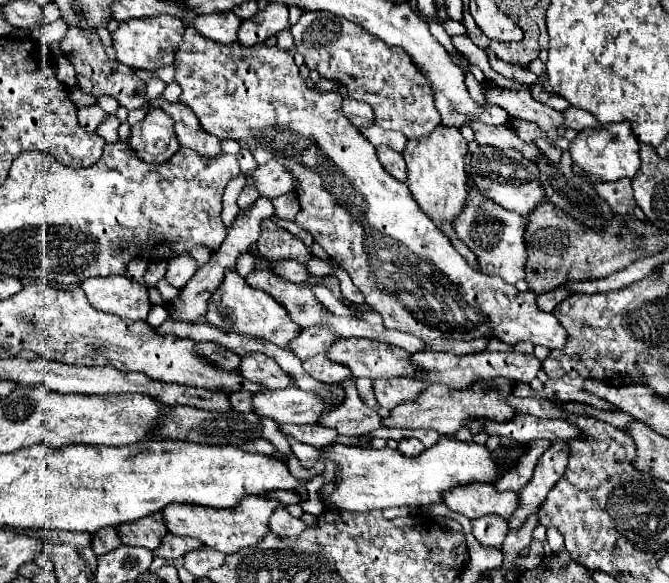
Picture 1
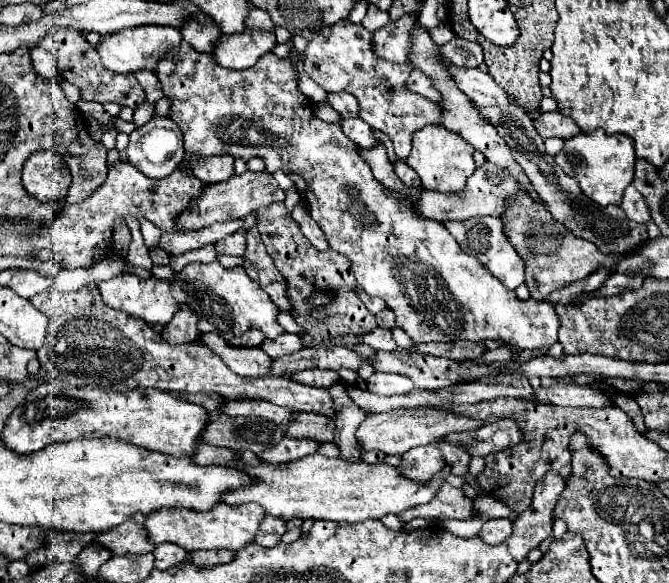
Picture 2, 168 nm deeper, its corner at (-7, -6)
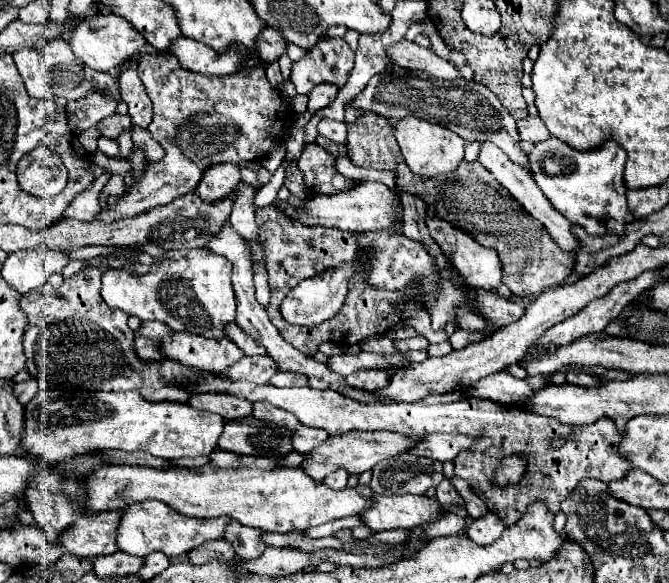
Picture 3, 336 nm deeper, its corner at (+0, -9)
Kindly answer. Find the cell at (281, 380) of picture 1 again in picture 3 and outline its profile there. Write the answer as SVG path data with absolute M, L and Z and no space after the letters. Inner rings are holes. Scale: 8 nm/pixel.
M176 332L176 336L166 338L162 342L162 354L180 364L214 374L224 372L244 358L244 352L228 338L210 340L188 332Z

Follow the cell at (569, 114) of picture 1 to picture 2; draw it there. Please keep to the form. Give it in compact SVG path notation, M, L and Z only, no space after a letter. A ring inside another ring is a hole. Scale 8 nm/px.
M557 111L553 113L541 113L537 119L533 119L533 125L537 129L537 133L547 139L547 137L559 137L559 139L571 139L579 133L579 127L575 125L575 121L571 121L569 117L559 115Z

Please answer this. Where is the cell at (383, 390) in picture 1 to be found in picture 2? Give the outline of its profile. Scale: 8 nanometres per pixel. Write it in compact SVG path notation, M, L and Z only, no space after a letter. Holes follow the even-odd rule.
M374 369L373 375L366 379L365 383L367 388L371 389L373 393L381 393L381 395L401 395L401 393L411 391L411 387L415 385L415 383L413 383L409 377L406 377L408 379L405 379L405 375L402 376L404 377L399 377L399 374L395 375L395 373L387 373L387 371L375 371Z

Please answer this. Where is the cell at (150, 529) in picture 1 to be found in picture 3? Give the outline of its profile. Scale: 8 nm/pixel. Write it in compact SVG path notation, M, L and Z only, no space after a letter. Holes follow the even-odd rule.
M118 510L98 512L96 516L82 516L72 524L72 528L62 532L60 544L64 544L66 550L72 552L74 556L90 558L90 560L104 556L104 554L114 554L114 552L118 552L116 550L116 526L120 520L122 520L122 512L118 512Z

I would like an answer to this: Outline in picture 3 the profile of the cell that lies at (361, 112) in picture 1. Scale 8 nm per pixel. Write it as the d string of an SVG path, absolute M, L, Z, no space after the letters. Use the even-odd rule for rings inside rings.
M320 84L320 86L316 86L316 88L308 94L308 98L310 98L310 102L308 102L308 112L314 114L316 110L326 108L330 102L334 102L336 94L338 94L338 88L336 88L334 84Z

